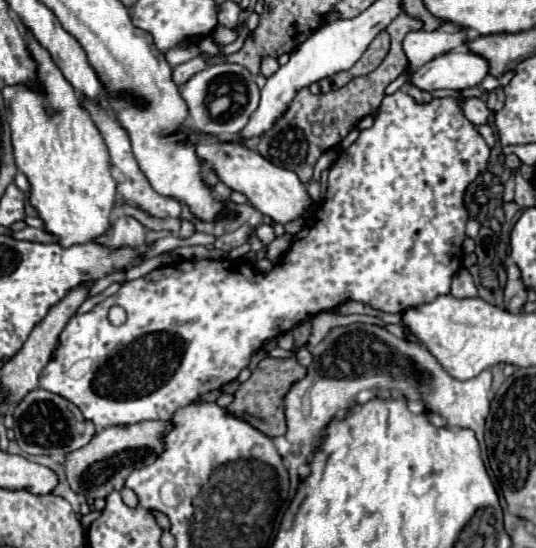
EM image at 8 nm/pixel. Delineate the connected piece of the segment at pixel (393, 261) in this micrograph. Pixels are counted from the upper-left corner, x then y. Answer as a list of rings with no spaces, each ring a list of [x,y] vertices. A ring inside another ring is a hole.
[[[397,90],[391,96],[385,96],[381,102],[379,116],[375,118],[373,126],[369,130],[361,130],[359,138],[339,154],[335,164],[329,168],[329,184],[323,200],[319,202],[319,212],[315,212],[315,220],[307,220],[305,226],[295,234],[295,242],[291,244],[289,252],[275,264],[275,268],[269,274],[261,274],[245,262],[233,262],[233,260],[181,260],[165,268],[157,268],[151,274],[121,284],[121,288],[109,296],[107,300],[99,302],[91,312],[87,314],[75,314],[65,330],[61,332],[61,346],[55,348],[49,364],[47,364],[47,374],[45,370],[41,372],[39,378],[39,388],[49,390],[53,394],[59,394],[73,402],[87,420],[91,420],[97,428],[107,428],[107,426],[119,426],[119,424],[133,424],[133,422],[143,422],[143,420],[169,420],[173,412],[181,406],[187,406],[201,398],[207,392],[219,390],[227,382],[235,380],[243,368],[249,366],[249,360],[253,352],[257,352],[263,342],[275,338],[277,334],[285,334],[293,326],[297,326],[301,320],[311,318],[323,310],[335,310],[339,304],[347,300],[357,300],[363,304],[369,304],[375,310],[381,312],[403,312],[407,308],[423,306],[427,302],[433,302],[441,294],[449,294],[451,278],[453,274],[461,268],[461,254],[463,254],[463,240],[465,240],[465,224],[469,220],[467,210],[465,210],[465,190],[467,186],[479,176],[479,172],[485,170],[489,158],[489,146],[485,140],[475,132],[473,124],[463,116],[459,108],[457,98],[435,98],[431,104],[417,104],[407,92]],[[111,306],[121,306],[127,312],[127,322],[121,326],[113,326],[107,320],[107,312]]]

